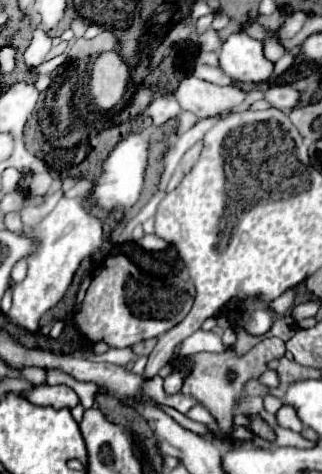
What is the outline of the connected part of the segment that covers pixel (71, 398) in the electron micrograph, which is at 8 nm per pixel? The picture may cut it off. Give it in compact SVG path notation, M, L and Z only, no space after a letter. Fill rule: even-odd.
M35 386L29 394L25 394L37 406L53 406L53 408L75 408L79 404L79 396L69 386Z

